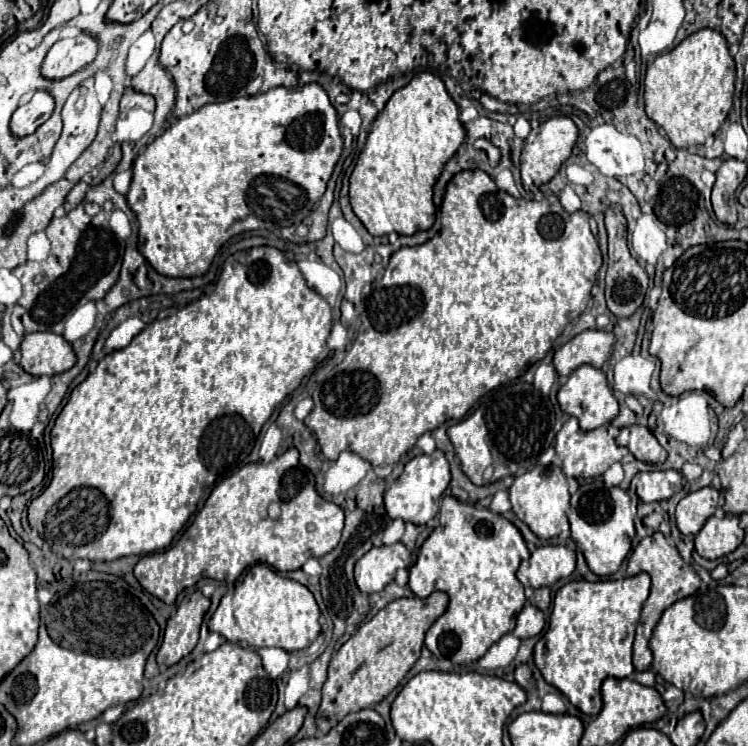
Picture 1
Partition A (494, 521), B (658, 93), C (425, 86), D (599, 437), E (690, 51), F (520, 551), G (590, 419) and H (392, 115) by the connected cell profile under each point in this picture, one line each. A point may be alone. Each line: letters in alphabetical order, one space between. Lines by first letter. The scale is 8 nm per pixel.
A F
B E
C H
D
G

